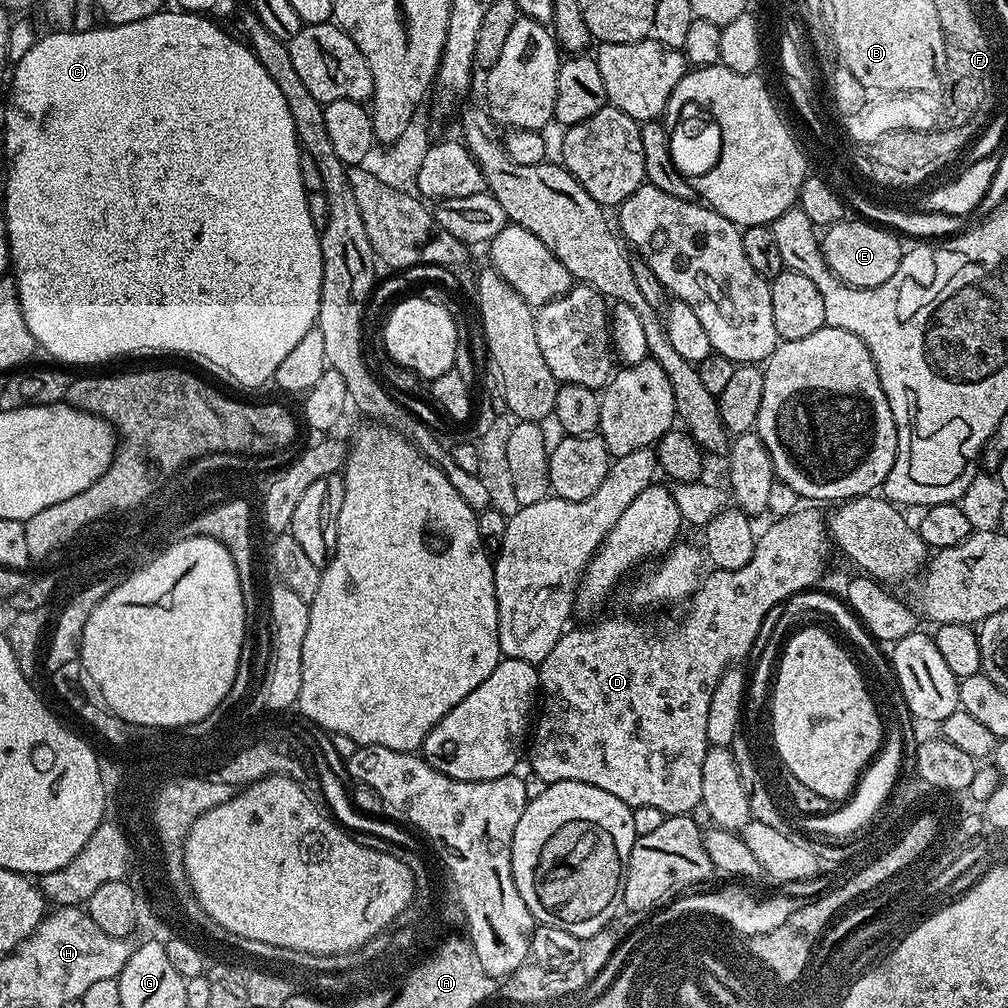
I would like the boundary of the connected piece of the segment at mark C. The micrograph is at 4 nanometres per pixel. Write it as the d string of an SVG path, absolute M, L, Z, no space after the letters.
M161 10L161 11L158 11L158 12L155 12L155 13L154 13L154 14L150 14L150 18L142 18L142 19L141 19L141 20L135 20L135 21L134 21L134 22L126 22L126 23L125 23L125 24L114 24L114 23L109 23L109 24L108 24L108 25L107 25L107 26L104 26L104 27L108 27L108 28L96 28L96 29L95 29L95 27L93 27L93 28L92 28L92 29L91 29L91 31L88 31L88 30L87 30L87 31L85 31L85 32L78 32L78 31L75 31L75 30L73 30L73 31L69 31L69 32L62 32L62 31L49 31L49 32L48 32L48 33L47 33L47 35L48 35L48 36L44 36L44 35L41 35L41 36L40 36L40 37L39 37L39 39L37 39L37 41L36 41L36 44L34 44L34 45L32 45L32 46L30 46L30 50L28 50L28 51L26 51L26 54L25 54L25 55L23 55L23 57L22 57L22 58L21 58L21 60L20 60L20 61L18 61L18 62L16 62L16 63L15 63L15 64L14 64L14 67L13 67L13 68L12 68L12 69L11 69L11 72L12 72L12 71L13 71L13 72L12 72L12 93L10 93L10 94L9 94L9 96L8 96L8 105L6 105L6 106L5 106L5 108L4 108L4 152L5 152L5 154L6 154L6 155L8 155L8 156L12 156L12 157L10 157L10 158L9 158L9 160L8 160L8 168L9 168L9 170L10 170L10 171L12 171L12 173L10 173L10 174L9 174L9 176L8 176L8 177L6 177L6 178L5 178L5 180L4 180L4 208L2 208L2 214L3 214L3 215L4 215L4 217L5 217L5 218L6 218L6 234L7 234L7 235L8 235L8 259L9 259L9 261L10 261L10 272L11 272L11 275L12 275L12 276L13 276L13 277L14 277L14 279L15 279L15 281L16 281L16 289L17 289L17 290L18 290L18 298L19 298L19 299L20 299L20 305L21 305L21 306L22 306L22 318L26 318L26 326L30 326L30 334L31 334L31 335L32 335L32 337L33 337L33 338L34 338L34 339L36 339L36 343L37 343L37 345L39 345L39 347L40 347L40 348L41 348L41 349L43 349L43 348L45 348L45 350L46 350L46 351L48 351L48 352L49 352L49 354L50 354L50 355L52 355L52 356L53 356L53 358L54 358L54 359L56 359L56 360L61 360L61 362L62 362L62 363L60 363L60 364L61 364L61 365L64 365L64 366L72 366L72 365L68 365L68 364L100 364L100 363L102 363L102 362L103 362L103 360L112 360L112 359L114 359L114 358L115 358L115 356L128 356L128 355L130 355L130 354L131 354L131 352L132 352L132 348L133 348L133 350L134 350L134 351L136 351L136 352L176 352L176 351L178 351L178 350L179 350L179 348L181 348L181 350L182 350L182 351L184 351L184 352L185 352L185 354L186 354L186 355L188 355L188 356L201 356L201 358L202 358L202 359L204 359L204 360L209 360L209 362L210 362L210 363L212 363L212 364L213 364L213 366L214 366L214 367L216 367L216 368L221 368L221 370L222 370L222 371L224 371L224 372L225 372L225 374L226 374L226 375L228 375L228 376L233 376L233 378L234 378L234 379L236 379L236 380L237 380L237 382L238 382L238 383L240 383L240 384L245 384L245 386L246 386L246 387L248 387L248 388L256 388L256 387L258 387L258 386L259 386L259 384L264 384L264 383L266 383L266 382L267 382L267 380L268 380L268 383L269 383L269 381L271 381L271 380L272 380L272 379L273 379L273 377L275 377L275 374L276 374L276 371L277 371L277 370L278 370L278 366L282 366L282 362L283 362L283 361L284 361L284 359L285 359L285 358L286 358L286 354L290 354L290 350L294 350L294 346L298 346L298 342L299 342L299 341L300 341L300 339L301 339L301 338L302 338L302 337L304 337L304 336L305 336L305 335L306 335L306 334L307 334L307 332L308 332L308 331L310 331L310 329L312 329L312 328L315 328L315 327L316 327L316 319L317 319L317 318L318 318L318 306L319 306L319 305L320 305L320 291L321 291L321 290L322 290L322 254L321 254L321 253L320 253L320 252L319 252L319 251L318 251L318 247L319 247L319 245L320 245L320 232L319 232L319 231L318 231L318 230L317 230L317 229L316 229L316 227L315 227L315 226L314 226L314 222L313 222L313 221L312 221L312 219L311 219L311 218L310 218L310 206L309 206L309 205L308 205L308 192L307 192L307 191L306 191L306 189L305 189L305 188L304 188L304 183L303 183L303 182L302 182L302 170L301 170L301 169L300 169L300 154L301 154L301 151L302 151L302 149L301 149L301 146L300 146L300 143L299 143L299 142L298 142L298 138L297 138L297 137L296 137L296 127L295 127L295 126L294 126L294 118L293 118L293 117L292 117L292 115L291 115L291 114L290 114L290 106L286 106L286 98L285 98L285 97L284 97L284 95L283 95L283 94L282 94L282 90L278 90L278 86L277 86L277 84L276 84L276 83L275 83L275 82L274 82L274 78L270 78L270 74L266 74L266 66L262 66L262 62L258 62L258 58L257 58L257 57L256 57L256 55L255 55L255 54L254 54L254 53L252 53L252 50L251 50L251 47L249 47L249 45L248 45L248 44L247 44L247 43L245 43L245 41L244 41L244 40L243 40L243 39L240 39L240 40L241 40L241 41L240 41L240 40L235 40L235 38L234 38L234 37L232 37L232 36L231 36L231 34L230 34L230 33L228 33L228 32L223 32L223 30L222 30L222 29L220 29L220 28L219 28L219 26L218 26L218 25L216 25L216 24L215 24L215 22L214 22L214 21L212 21L212 20L208 20L208 19L212 19L212 18L209 18L209 17L208 17L208 16L207 16L207 15L204 15L204 14L197 14L197 13L195 13L195 12L186 12L186 11L183 11L183 10L171 10L171 11L172 11L172 12L167 12L167 10Z

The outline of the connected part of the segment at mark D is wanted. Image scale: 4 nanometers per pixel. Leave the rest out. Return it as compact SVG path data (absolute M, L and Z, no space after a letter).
M804 506L799 512L773 519L772 525L765 532L761 531L757 535L754 554L750 562L746 562L746 566L738 570L718 568L709 571L701 579L696 591L692 593L690 603L687 605L688 613L677 628L651 628L640 620L604 620L593 628L569 627L560 635L558 642L554 642L554 650L550 650L550 654L546 654L544 661L538 665L539 695L542 699L538 704L538 719L530 736L530 752L532 748L532 772L538 779L544 780L540 782L545 785L558 782L586 782L590 786L598 786L598 790L606 790L606 794L614 794L614 798L618 798L631 809L655 806L656 809L664 812L665 817L692 814L695 813L695 808L701 807L702 764L706 762L706 754L710 747L706 734L706 717L710 715L710 698L714 698L714 688L718 686L725 670L740 662L740 659L751 650L752 643L756 639L757 641L761 639L760 627L763 626L768 611L775 604L775 608L783 605L796 593L815 589L819 585L816 583L819 582L824 567L828 564L830 533L826 527L825 517L823 515L820 517L812 508L815 507Z

